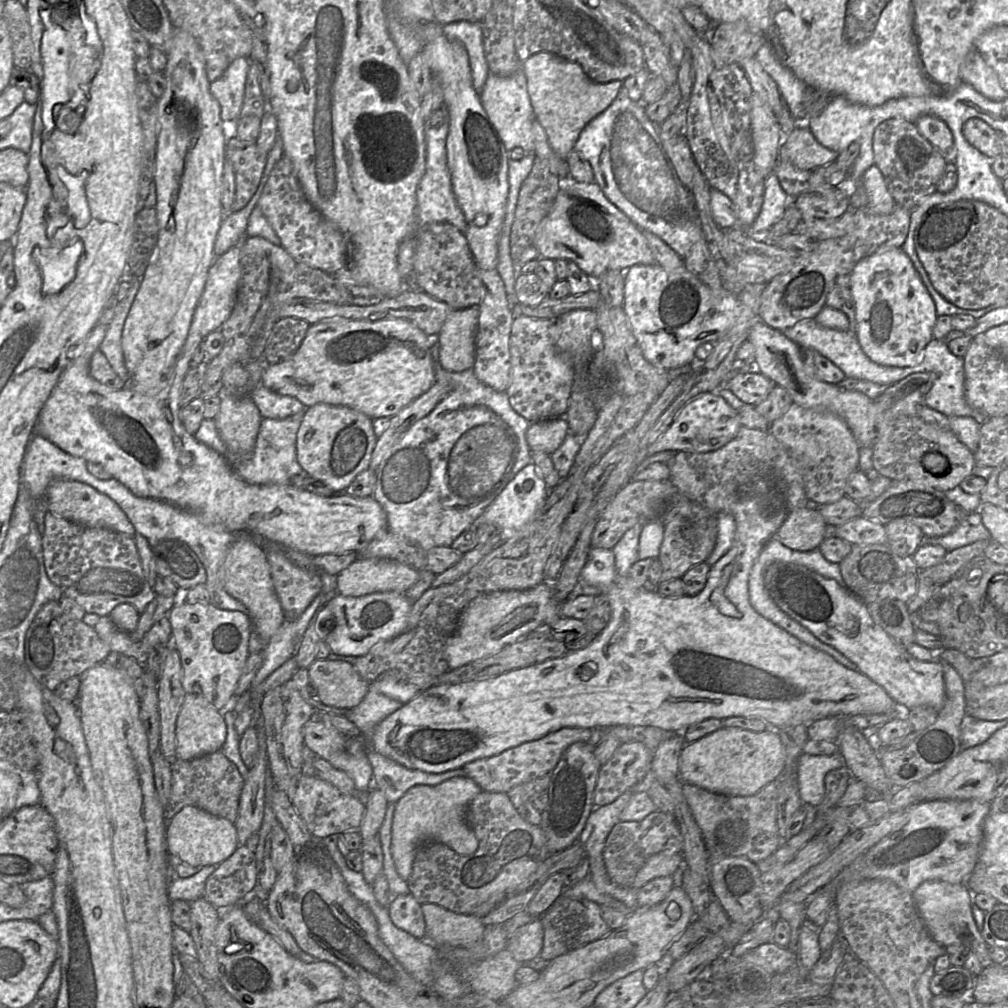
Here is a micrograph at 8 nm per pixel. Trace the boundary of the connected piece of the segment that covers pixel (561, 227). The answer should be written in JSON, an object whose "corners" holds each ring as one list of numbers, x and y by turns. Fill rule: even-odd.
{"corners":[[571,177,561,178,560,190,552,208,537,227,533,246,544,258,573,260,583,272,594,279,592,289,596,289,595,281,608,271,621,270,626,272,636,264,651,265,655,263,643,231,608,200,598,184,595,181,579,183]]}

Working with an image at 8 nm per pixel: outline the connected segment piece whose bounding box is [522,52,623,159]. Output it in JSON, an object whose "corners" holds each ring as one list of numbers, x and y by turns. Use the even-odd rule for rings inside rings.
{"corners":[[550,52,531,55,522,63,522,70,536,119,544,128,552,149,563,159,574,149,586,124,612,103,623,84,618,80,594,82,579,64]]}

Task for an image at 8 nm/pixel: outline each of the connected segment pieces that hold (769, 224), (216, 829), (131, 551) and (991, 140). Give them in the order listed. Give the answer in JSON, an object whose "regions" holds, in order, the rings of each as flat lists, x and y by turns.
{"regions":[[[773,172,764,183,763,204,754,223,742,229,757,242,767,242,772,227,778,223,786,211,788,194,781,187,778,176]],[[185,806,167,823,166,848,171,856,173,870,180,863,197,868,219,865,228,859,238,846,235,824,195,806]],[[46,511,42,549,45,571,50,581,57,585,63,596,73,599,86,613,108,616,119,604,132,604,141,615,156,593,143,572,134,538,107,528,88,527,71,522]],[[977,117,968,119,963,125,963,134,971,145,989,159,1003,154,997,131,984,120]]]}

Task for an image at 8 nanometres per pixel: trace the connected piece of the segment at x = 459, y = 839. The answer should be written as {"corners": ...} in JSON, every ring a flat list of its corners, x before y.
{"corners":[[453,777,438,785,416,785,410,788,396,803,392,822,391,852,398,874,407,881,418,847,426,841,443,843,460,855,470,855,477,850,478,840,468,826,466,811,470,802,481,792,479,785,468,777]]}

